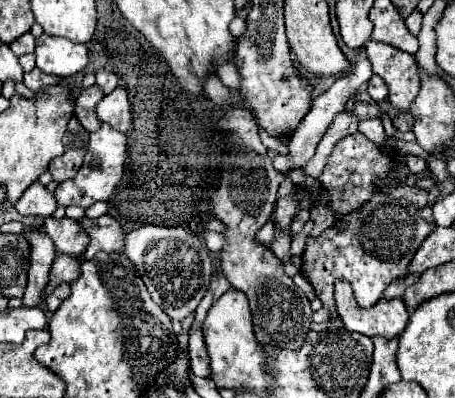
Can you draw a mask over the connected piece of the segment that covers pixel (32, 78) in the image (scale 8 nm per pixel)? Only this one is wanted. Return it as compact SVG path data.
M35 68L35 70L31 70L31 72L27 72L27 74L23 76L23 84L25 84L29 90L33 90L33 92L41 90L41 88L47 86L47 84L57 84L57 82L59 82L57 76L49 76L49 74L41 72L39 68Z

